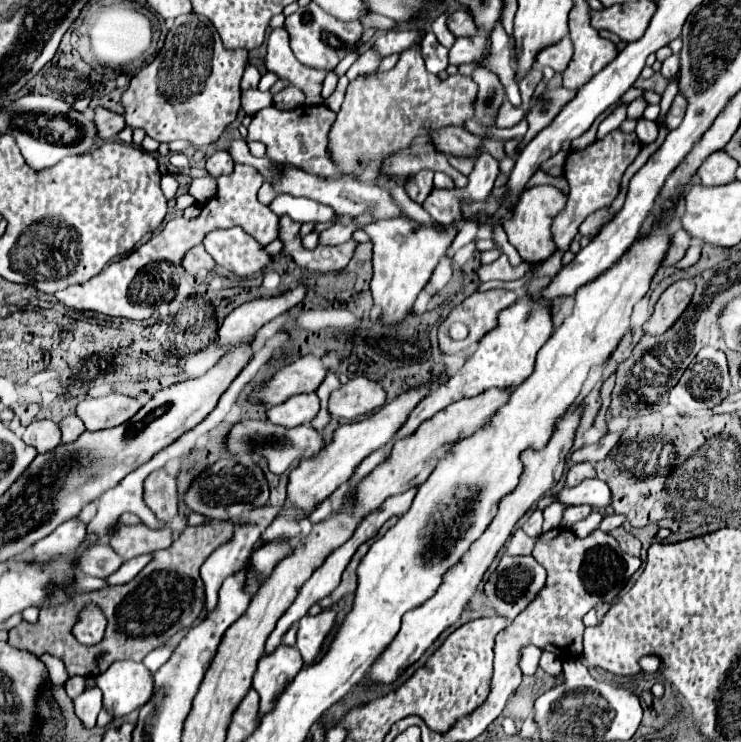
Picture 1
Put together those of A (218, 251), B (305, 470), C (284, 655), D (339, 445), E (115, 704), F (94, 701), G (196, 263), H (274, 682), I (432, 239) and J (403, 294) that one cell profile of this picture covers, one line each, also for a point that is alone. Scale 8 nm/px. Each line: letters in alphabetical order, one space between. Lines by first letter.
A
B D
C H
E
F
G
I J

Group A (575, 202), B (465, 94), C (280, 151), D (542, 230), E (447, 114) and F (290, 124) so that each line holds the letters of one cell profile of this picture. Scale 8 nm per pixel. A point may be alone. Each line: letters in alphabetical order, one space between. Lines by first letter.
A
B E
C F
D

